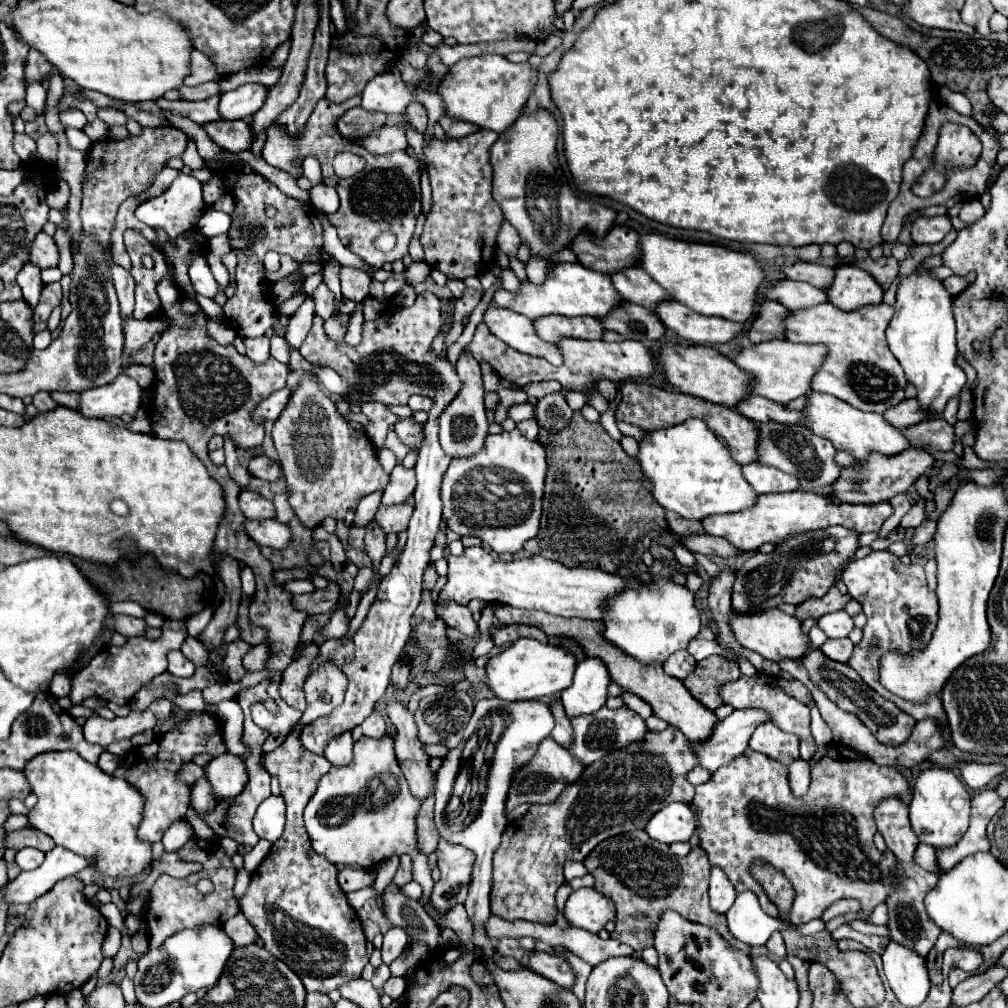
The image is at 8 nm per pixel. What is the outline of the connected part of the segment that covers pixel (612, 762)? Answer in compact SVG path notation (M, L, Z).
M668 727L664 733L648 733L642 743L632 743L600 761L588 765L582 777L568 785L564 793L552 805L530 805L528 813L512 823L508 823L502 843L494 853L494 873L492 873L492 893L490 909L492 915L504 919L528 919L540 923L554 923L556 917L556 891L566 881L562 875L562 865L566 859L584 859L600 841L628 833L634 829L644 829L650 817L672 801L690 803L694 797L694 787L686 781L686 773L696 763L688 739L676 727Z

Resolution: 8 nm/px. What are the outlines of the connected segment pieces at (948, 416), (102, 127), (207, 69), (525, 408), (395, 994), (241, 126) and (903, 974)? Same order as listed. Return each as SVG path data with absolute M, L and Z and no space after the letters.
M960 394L952 397L952 399L950 399L946 405L946 411L944 411L944 419L946 419L950 425L954 425L954 423L958 421L957 411L959 408L959 402Z
M96 119L94 123L88 123L88 125L84 127L84 133L86 133L92 141L100 141L100 139L104 139L104 137L108 135L108 125L106 125L104 121Z
M192 49L190 57L190 75L184 79L184 85L200 85L206 81L218 81L220 75L216 73L214 63L202 55L198 49Z
M530 403L514 405L514 407L508 411L508 417L514 419L516 423L518 423L518 421L524 421L524 419L532 419L532 417L534 417L534 405L530 405Z
M390 977L384 983L384 993L390 995L392 999L398 999L406 991L406 979L404 977Z
M228 119L210 121L208 125L204 125L204 131L208 133L208 137L214 143L218 143L226 151L238 153L238 151L248 149L250 143L252 143L250 123L246 123L244 119L236 119L236 121L228 121Z
M890 941L882 961L886 979L898 1001L906 1007L918 1007L930 989L926 959L918 953L912 953L912 949L904 949L904 945Z

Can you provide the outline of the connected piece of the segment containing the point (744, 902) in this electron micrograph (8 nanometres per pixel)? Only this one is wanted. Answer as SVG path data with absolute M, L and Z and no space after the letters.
M752 891L736 897L726 919L730 933L748 945L764 945L774 931L788 929L788 923L772 919L762 911L758 897Z

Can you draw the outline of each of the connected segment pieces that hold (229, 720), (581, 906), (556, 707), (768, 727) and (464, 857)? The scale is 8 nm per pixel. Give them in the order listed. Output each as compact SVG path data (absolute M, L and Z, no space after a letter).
M234 699L216 703L216 717L222 719L222 723L224 723L228 751L234 753L234 755L248 753L246 747L242 745L242 739L240 739L240 723L244 721L244 715L242 715L240 705Z
M584 887L572 891L564 913L572 927L582 927L598 933L608 921L616 919L616 905L612 905L612 901L608 901L608 897L602 893L596 893L594 887Z
M561 699L552 701L550 708L555 718L552 738L563 747L568 748L573 742L573 729L569 717L566 715Z
M772 721L758 725L750 737L752 751L760 751L760 753L780 761L786 767L790 767L792 761L796 761L800 757L798 745L800 745L800 739L796 735L780 731L776 725L772 725Z
M440 837L436 855L438 855L438 867L442 871L442 877L434 885L430 901L438 911L446 911L456 903L466 901L468 885L472 879L474 853L460 845L452 845Z

